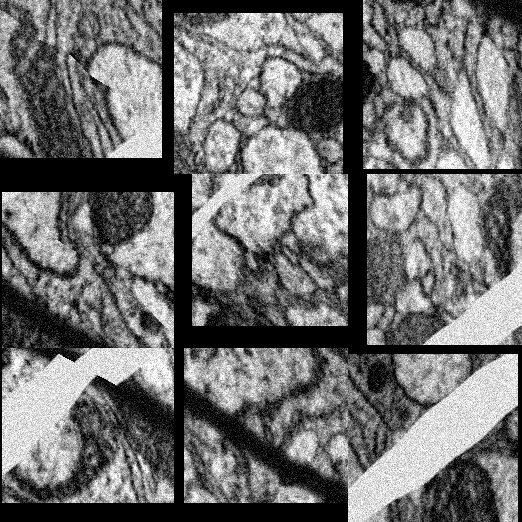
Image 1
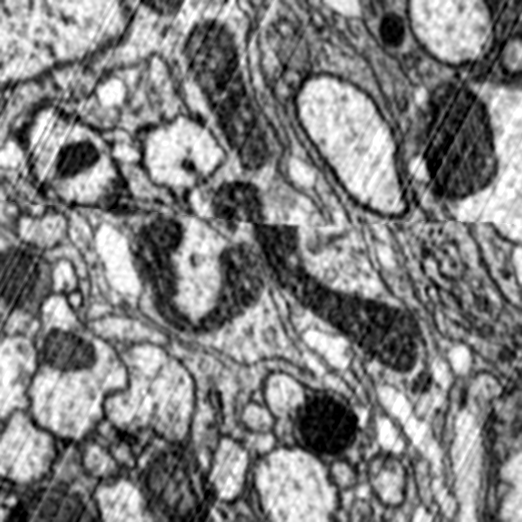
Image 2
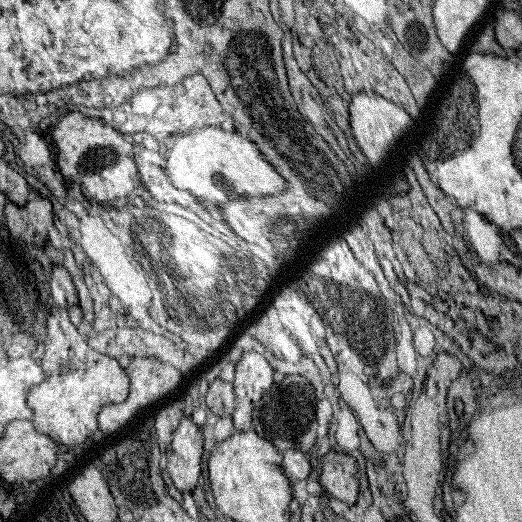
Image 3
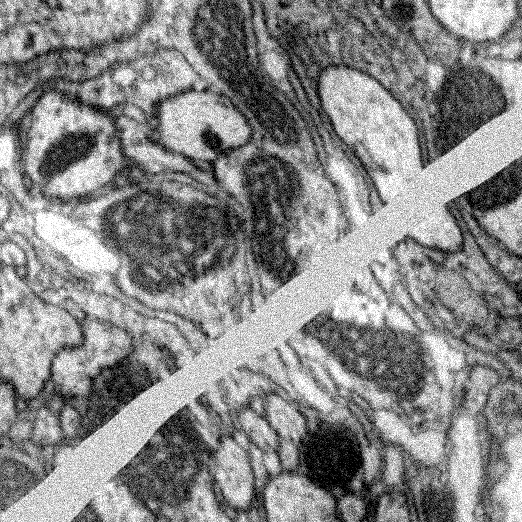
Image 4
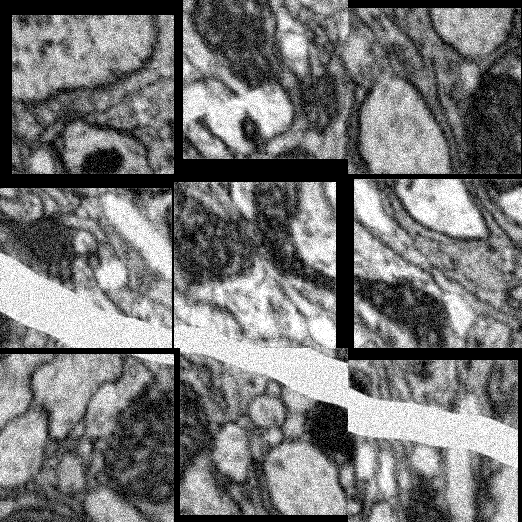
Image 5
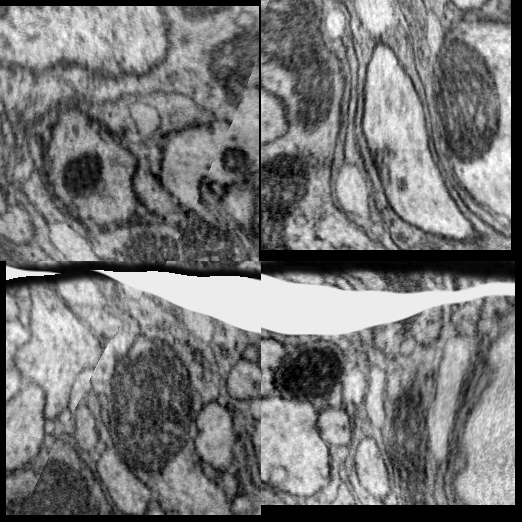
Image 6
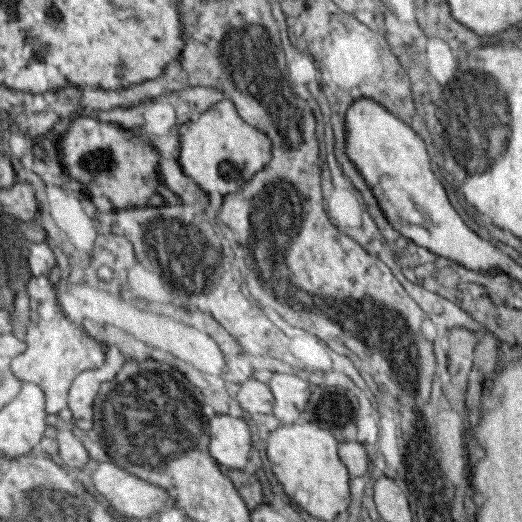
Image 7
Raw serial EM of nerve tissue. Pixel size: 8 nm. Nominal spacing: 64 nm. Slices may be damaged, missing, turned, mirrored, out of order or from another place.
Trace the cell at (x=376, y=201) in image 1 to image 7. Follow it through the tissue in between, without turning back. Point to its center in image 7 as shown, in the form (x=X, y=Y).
(x=20, y=201)

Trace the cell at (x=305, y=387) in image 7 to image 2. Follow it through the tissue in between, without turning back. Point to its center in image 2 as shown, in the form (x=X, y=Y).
(x=284, y=395)

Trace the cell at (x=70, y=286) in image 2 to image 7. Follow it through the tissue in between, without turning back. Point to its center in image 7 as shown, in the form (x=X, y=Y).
(x=42, y=259)

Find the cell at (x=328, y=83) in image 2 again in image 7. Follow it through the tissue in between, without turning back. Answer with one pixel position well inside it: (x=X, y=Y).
(x=393, y=161)

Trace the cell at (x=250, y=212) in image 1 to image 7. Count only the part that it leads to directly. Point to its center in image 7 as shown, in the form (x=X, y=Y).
(x=57, y=353)

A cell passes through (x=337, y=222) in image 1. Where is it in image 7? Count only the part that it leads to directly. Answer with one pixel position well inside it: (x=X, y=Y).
(x=86, y=388)

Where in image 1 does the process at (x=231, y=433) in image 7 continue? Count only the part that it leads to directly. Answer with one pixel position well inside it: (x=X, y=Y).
(x=219, y=152)

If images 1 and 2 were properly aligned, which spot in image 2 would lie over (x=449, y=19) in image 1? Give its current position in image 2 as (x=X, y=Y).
(x=427, y=390)

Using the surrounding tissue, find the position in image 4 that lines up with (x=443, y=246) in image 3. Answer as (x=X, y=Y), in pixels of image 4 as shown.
(x=489, y=288)

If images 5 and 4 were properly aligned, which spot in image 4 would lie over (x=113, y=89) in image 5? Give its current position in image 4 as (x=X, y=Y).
(x=104, y=59)

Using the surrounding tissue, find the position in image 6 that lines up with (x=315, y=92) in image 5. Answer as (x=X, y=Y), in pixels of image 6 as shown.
(x=305, y=97)

